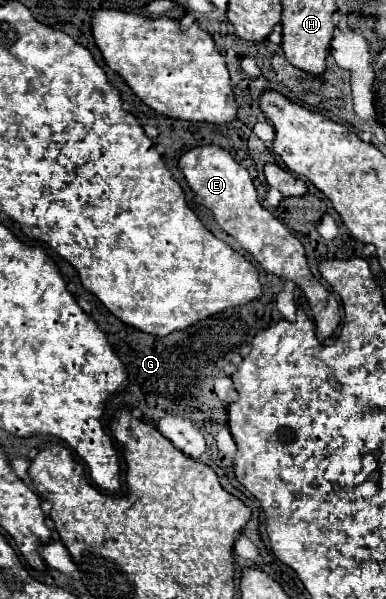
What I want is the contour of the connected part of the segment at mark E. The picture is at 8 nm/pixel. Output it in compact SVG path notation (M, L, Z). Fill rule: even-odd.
M204 145L194 147L188 153L184 153L178 161L178 169L186 177L190 189L196 195L196 201L204 207L208 207L222 231L232 235L240 247L250 251L254 259L268 271L278 277L286 277L300 285L308 297L310 309L314 313L316 321L316 335L320 341L328 339L332 331L340 323L340 307L336 297L310 273L304 245L290 233L288 227L284 227L270 211L266 211L258 203L258 193L254 189L254 183L250 179L248 169L244 169L226 149L216 145Z

